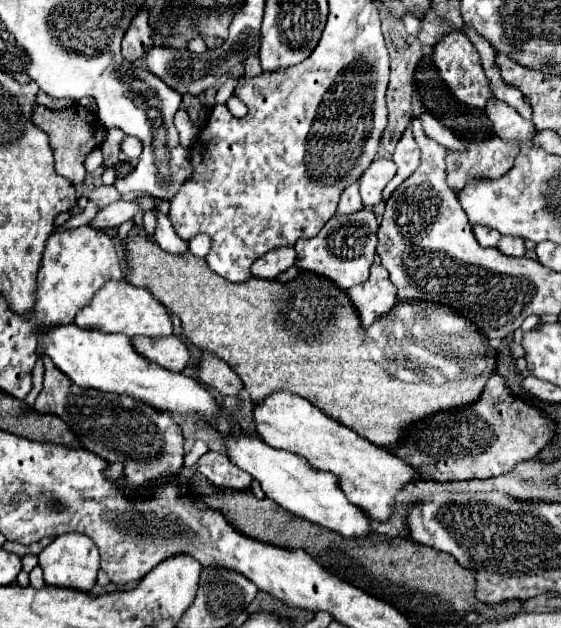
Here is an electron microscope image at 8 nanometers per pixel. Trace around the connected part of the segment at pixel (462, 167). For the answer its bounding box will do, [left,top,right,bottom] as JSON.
[447,138,517,192]

